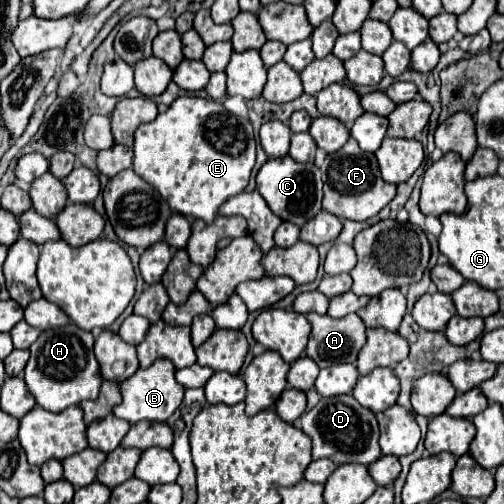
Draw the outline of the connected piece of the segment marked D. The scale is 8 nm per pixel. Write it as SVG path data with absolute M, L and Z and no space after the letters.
M351 394L321 398L311 412L301 416L301 424L303 432L307 432L307 436L313 440L313 460L329 458L339 466L345 462L371 464L381 456L377 418L373 412L369 412L369 408L357 404Z

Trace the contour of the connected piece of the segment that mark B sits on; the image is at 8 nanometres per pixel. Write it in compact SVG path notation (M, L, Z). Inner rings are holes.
M159 358L155 364L151 364L151 368L137 370L135 376L121 382L123 402L117 408L113 408L113 414L127 420L129 424L135 424L141 420L165 422L179 408L183 400L183 390L185 388L175 380L175 366L169 360Z

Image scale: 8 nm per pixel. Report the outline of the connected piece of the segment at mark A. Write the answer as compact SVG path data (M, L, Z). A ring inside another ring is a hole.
M309 312L307 320L311 322L313 330L311 330L311 336L309 336L309 342L305 348L305 356L313 358L319 364L319 368L327 368L327 366L333 366L339 362L355 362L357 360L357 352L365 344L365 330L367 330L363 320L357 314L349 314L345 318L335 320L327 314L321 316L321 314Z

